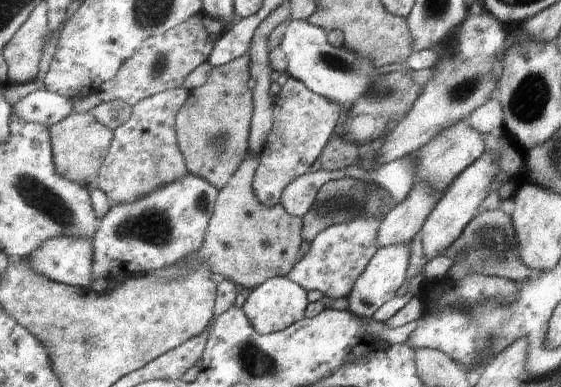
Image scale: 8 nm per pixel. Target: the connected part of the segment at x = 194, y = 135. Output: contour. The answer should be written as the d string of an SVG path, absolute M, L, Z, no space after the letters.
M248 54L229 61L227 64L212 67L208 72L205 84L187 92L184 105L175 117L175 136L177 146L182 154L186 169L192 175L198 175L221 190L234 178L234 174L248 157L249 129L252 122L252 98L246 82L250 80L252 68L248 68Z

